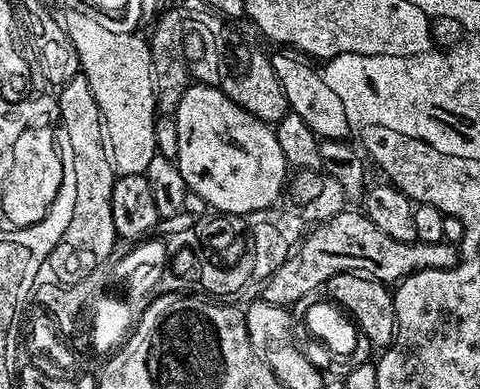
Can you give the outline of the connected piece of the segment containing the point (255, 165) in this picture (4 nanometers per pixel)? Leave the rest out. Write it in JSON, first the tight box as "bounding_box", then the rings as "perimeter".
{"bounding_box":[172,84,288,215],"perimeter":[[[190,84],[172,116],[176,123],[176,164],[180,175],[184,175],[187,190],[200,195],[211,210],[249,215],[270,208],[283,196],[288,185],[288,162],[284,159],[284,151],[280,151],[280,143],[276,139],[274,129],[267,122],[256,119],[256,115],[244,111],[244,107],[236,107],[236,103],[232,103],[232,99],[228,99],[228,95],[224,95],[221,88]]]}

